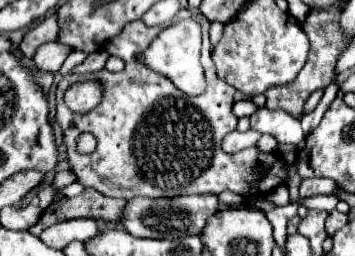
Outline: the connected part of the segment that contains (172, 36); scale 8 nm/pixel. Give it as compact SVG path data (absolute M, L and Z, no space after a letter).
M188 18L188 20L174 22L170 28L164 28L164 32L154 38L154 42L148 46L148 50L140 54L138 59L144 64L148 64L150 68L156 68L156 72L164 74L166 78L170 78L182 92L186 92L190 96L198 96L206 90L206 80L204 80L202 66L200 66L200 44L202 44L200 24L192 18Z

